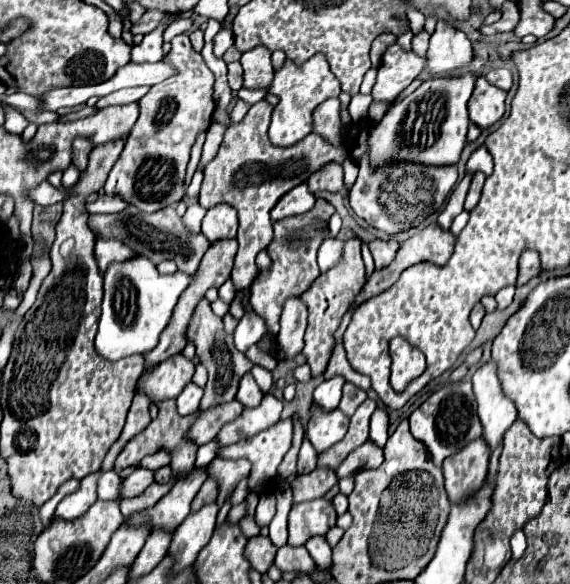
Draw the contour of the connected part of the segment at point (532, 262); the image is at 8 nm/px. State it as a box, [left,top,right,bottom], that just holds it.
[516,249,542,287]

